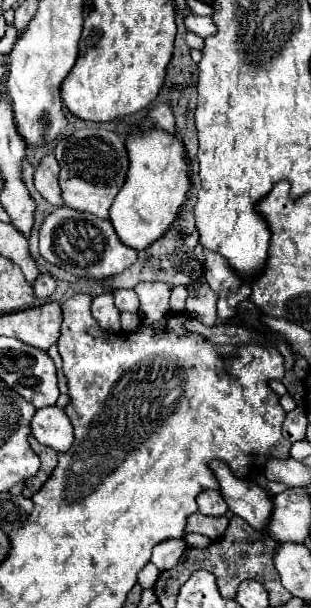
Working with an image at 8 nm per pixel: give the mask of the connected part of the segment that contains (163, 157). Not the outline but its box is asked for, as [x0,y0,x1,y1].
[109,129,189,251]

